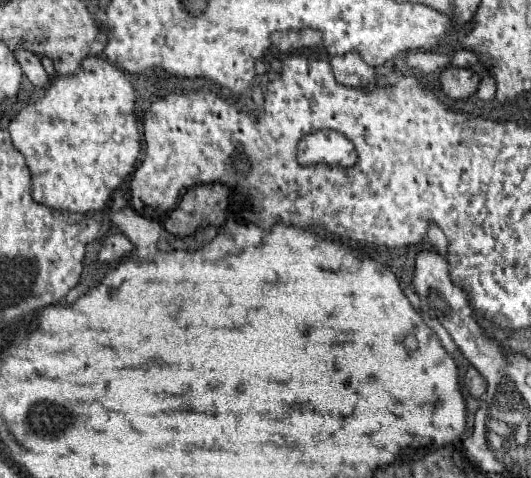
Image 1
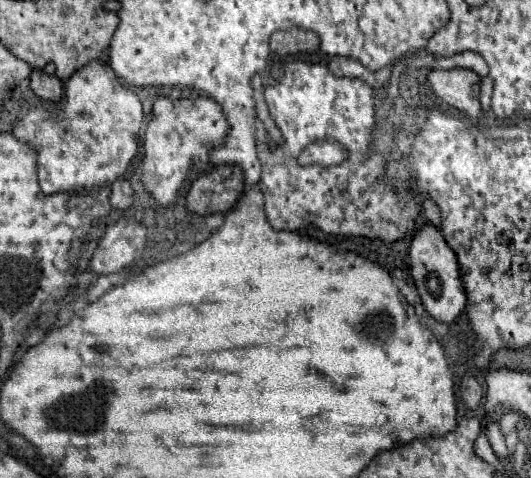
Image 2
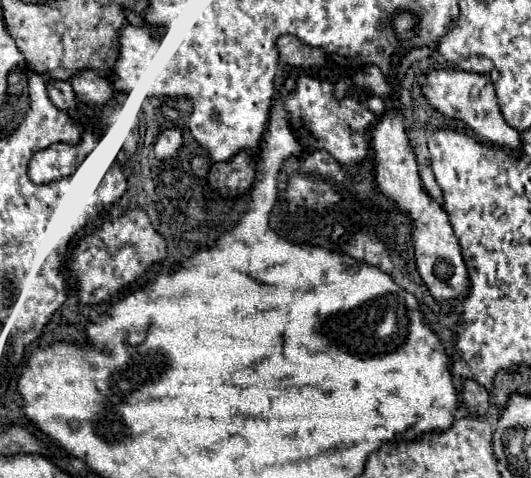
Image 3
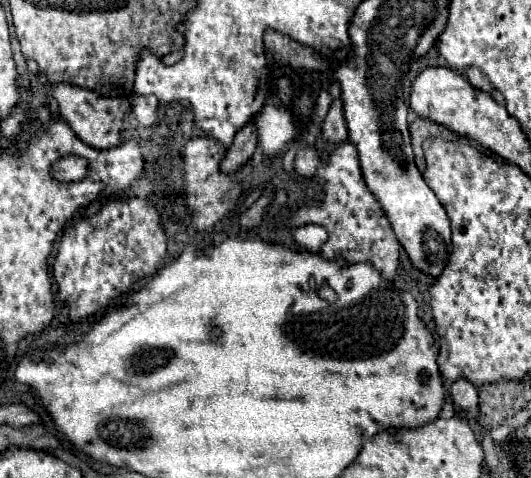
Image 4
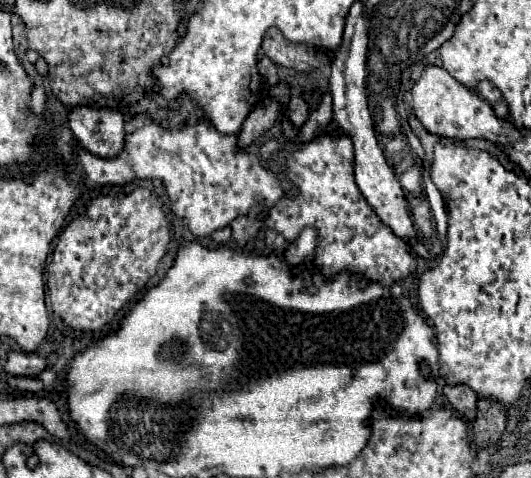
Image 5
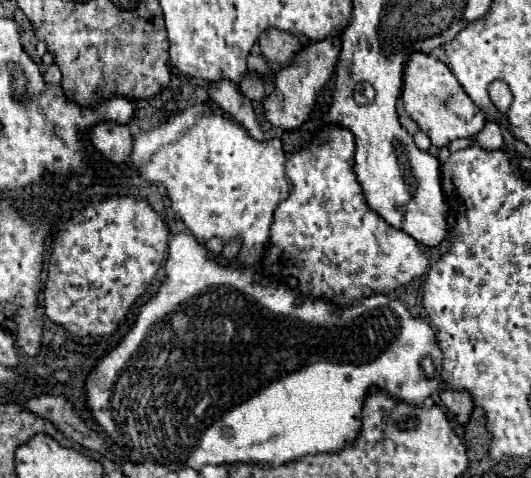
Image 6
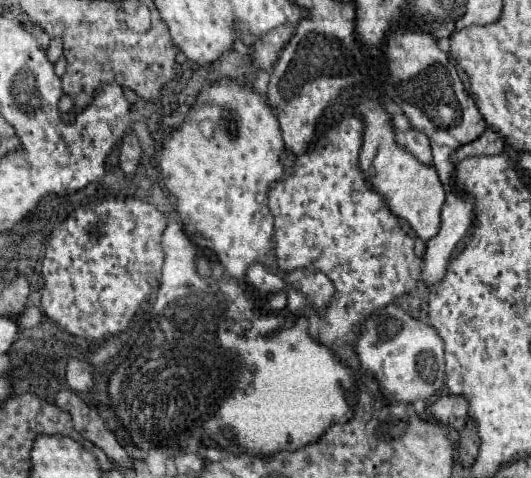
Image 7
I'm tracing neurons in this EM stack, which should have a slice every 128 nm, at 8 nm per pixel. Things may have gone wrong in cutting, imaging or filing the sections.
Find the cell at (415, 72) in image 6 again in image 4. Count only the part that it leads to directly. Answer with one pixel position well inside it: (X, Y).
(448, 98)

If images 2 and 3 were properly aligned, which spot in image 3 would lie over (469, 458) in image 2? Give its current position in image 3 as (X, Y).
(475, 461)

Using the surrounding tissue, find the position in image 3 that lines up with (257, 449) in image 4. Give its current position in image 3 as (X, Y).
(265, 453)

